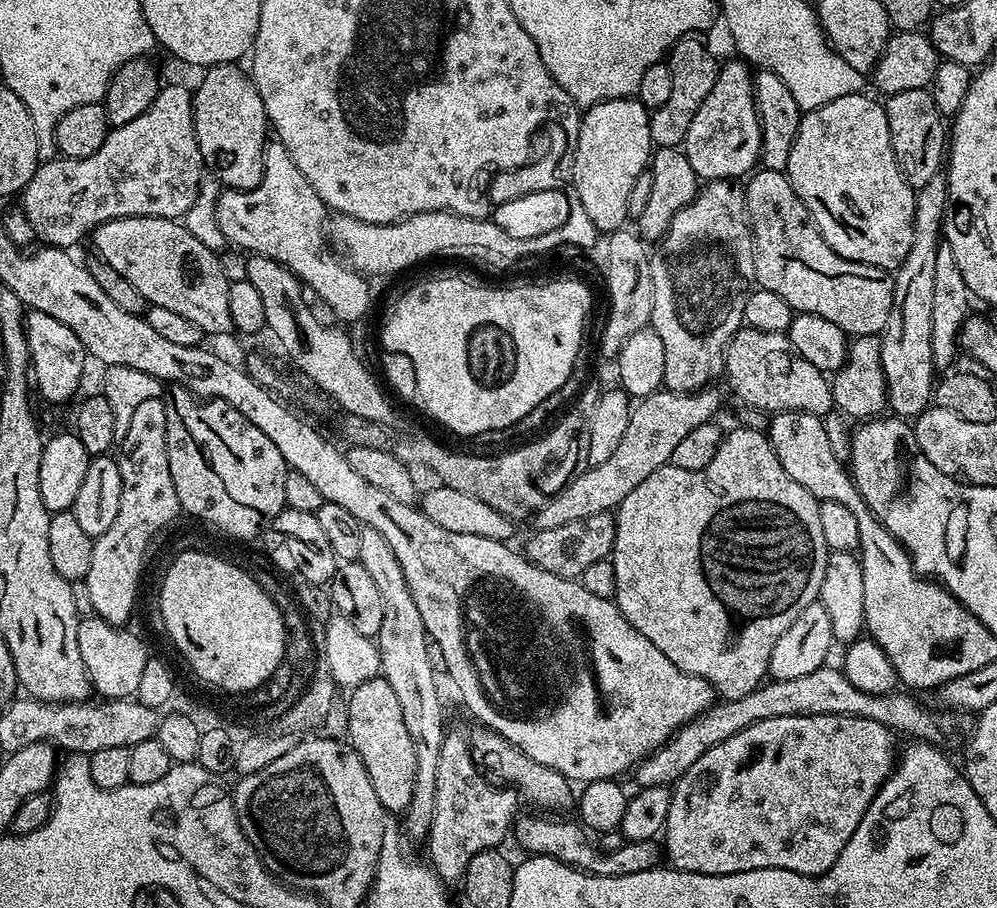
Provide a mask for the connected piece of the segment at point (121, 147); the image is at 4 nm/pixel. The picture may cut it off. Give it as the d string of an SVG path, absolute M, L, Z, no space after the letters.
M165 83L146 111L121 128L112 128L106 142L90 158L43 161L22 193L22 207L26 218L30 218L30 226L34 226L36 240L50 248L72 250L83 236L85 239L98 225L111 220L131 216L184 218L195 206L200 196L200 179L206 176L202 150L192 125L192 98L193 93L182 85Z

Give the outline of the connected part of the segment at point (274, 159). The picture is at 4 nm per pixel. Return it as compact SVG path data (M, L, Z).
M279 142L265 147L264 173L258 186L243 190L230 188L221 193L216 200L216 224L230 243L245 248L245 253L269 256L285 264L305 289L337 316L337 321L360 320L367 314L372 300L369 281L330 247L326 235L329 209Z

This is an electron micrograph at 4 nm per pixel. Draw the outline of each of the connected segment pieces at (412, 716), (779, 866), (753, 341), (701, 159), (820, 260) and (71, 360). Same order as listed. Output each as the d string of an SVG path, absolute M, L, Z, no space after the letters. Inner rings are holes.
M362 527L362 550L360 551L359 564L366 566L370 573L370 579L378 585L380 597L382 597L382 630L374 637L380 649L380 671L386 682L390 682L394 695L398 697L398 703L402 705L402 719L406 721L406 730L410 734L410 742L414 742L414 756L418 758L418 770L414 782L414 794L407 812L403 813L402 832L409 841L427 841L430 822L434 818L434 790L436 789L436 775L438 774L438 762L442 752L442 742L446 735L444 728L444 704L440 701L440 692L436 689L438 674L430 666L430 657L426 655L426 642L429 640L428 631L418 614L417 603L407 585L406 577L395 557L394 550L389 542L376 529Z
M795 716L794 718L766 718L743 728L738 734L726 738L718 746L706 750L686 774L676 781L671 789L670 814L666 814L662 833L662 852L667 863L680 872L697 872L711 876L738 874L755 868L773 868L774 870L790 870L803 876L821 876L834 862L838 862L838 854L842 854L842 846L850 842L850 834L858 830L858 822L862 822L862 814L874 802L878 790L886 783L892 769L896 767L898 747L894 741L892 729L882 726L882 722L874 722L861 716Z
M744 326L732 336L731 342L725 348L725 373L729 376L731 388L740 399L754 408L768 412L767 414L808 412L825 417L826 413L834 408L832 387L827 375L810 363L803 363L801 369L795 370L796 364L798 365L798 362L792 345L787 335L781 332L760 331Z
M735 58L729 64L720 64L720 72L710 94L702 101L698 114L694 114L694 122L690 122L690 130L686 130L686 138L682 150L686 158L690 158L690 166L694 166L694 174L701 181L736 180L749 175L757 167L762 146L762 130L756 109L756 95L754 94L754 72L743 59Z
M765 167L753 171L744 184L744 197L748 207L748 222L752 225L754 270L756 284L759 287L774 290L778 298L786 298L786 302L796 312L818 314L818 318L834 322L834 326L838 326L849 337L874 336L883 332L886 322L890 320L894 298L894 276L889 269L854 262L839 256L824 241L811 214L783 172L775 172Z
M29 311L24 317L26 342L30 346L30 376L34 381L35 391L48 404L64 404L80 388L84 380L84 363L90 357L84 351L82 342L70 326L58 322L58 318L50 318L50 314Z

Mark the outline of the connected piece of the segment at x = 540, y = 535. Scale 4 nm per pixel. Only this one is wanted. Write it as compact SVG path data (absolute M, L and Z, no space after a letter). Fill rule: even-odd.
M612 512L594 514L590 518L582 518L578 522L566 522L566 526L558 526L554 530L536 530L533 536L522 547L528 561L550 574L558 575L563 580L579 578L586 566L599 560L609 559L614 546L614 530L616 517Z

